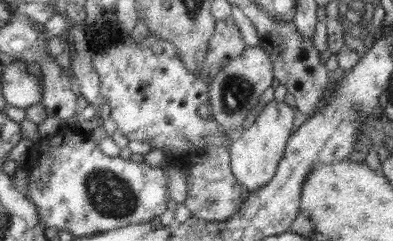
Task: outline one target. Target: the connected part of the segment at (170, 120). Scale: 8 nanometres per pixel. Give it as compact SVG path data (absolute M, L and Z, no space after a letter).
M220 19L216 21L214 25L214 32L212 36L210 36L208 40L208 48L205 54L205 62L202 63L200 67L200 72L196 76L193 75L193 72L190 72L188 68L185 68L185 65L181 63L180 56L177 56L177 51L175 46L169 40L163 40L160 36L153 36L147 32L147 35L142 40L135 40L131 33L127 36L121 34L120 31L116 27L111 27L111 41L108 44L99 44L93 43L93 47L95 48L95 57L93 60L94 68L98 71L98 74L101 78L101 93L103 94L104 100L108 102L110 106L110 116L117 123L118 129L127 137L130 141L140 141L146 144L150 144L152 149L160 150L162 154L164 154L164 158L166 158L166 164L175 166L180 168L180 170L185 171L186 174L186 197L184 200L184 206L190 211L191 217L198 218L199 220L204 220L207 222L215 222L215 221L224 221L230 218L230 216L234 215L234 212L238 212L238 208L240 208L240 204L242 204L244 198L244 190L240 185L238 185L238 181L234 179L234 175L230 171L230 144L229 138L226 136L225 132L221 132L221 128L217 125L217 122L213 119L213 116L208 115L206 118L201 118L196 114L196 108L200 106L200 104L207 103L208 95L207 88L210 84L210 81L213 79L213 76L222 70L222 67L225 64L236 58L246 45L244 41L242 41L242 37L240 37L240 32L234 26L234 21L230 22L230 20Z

